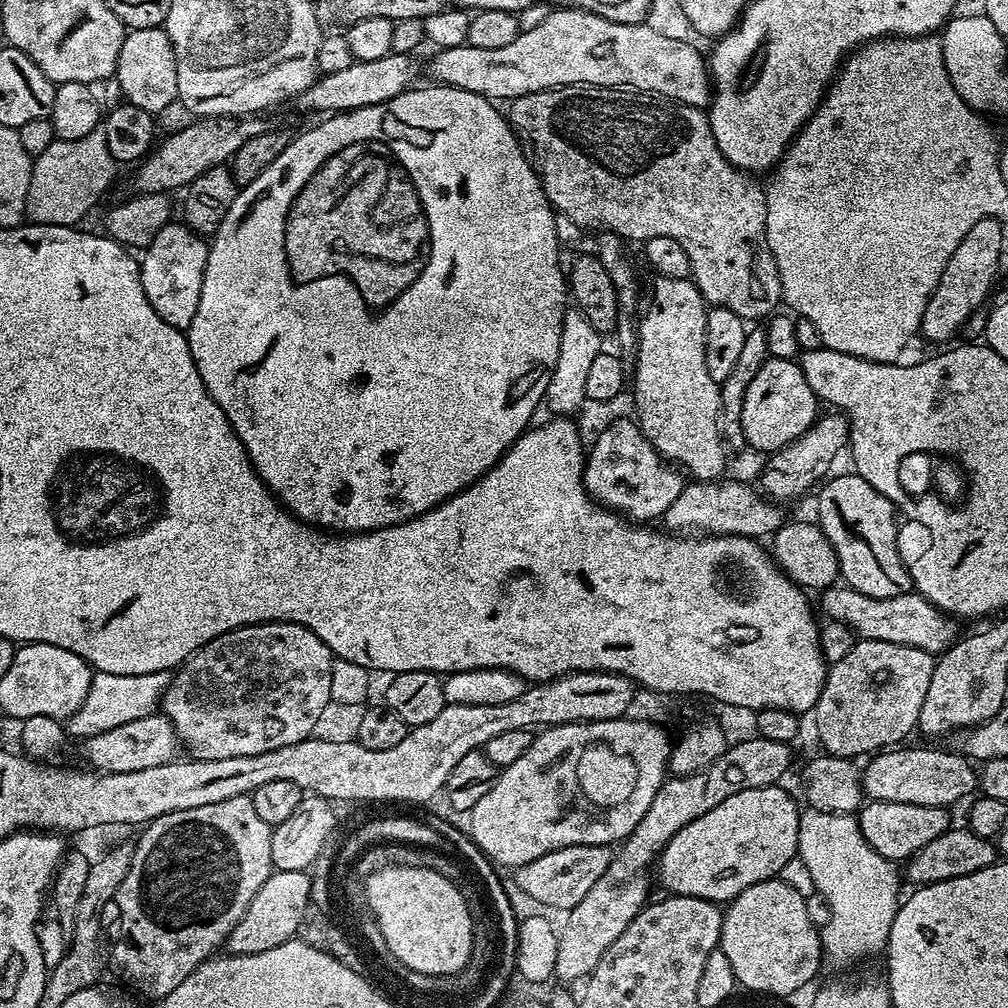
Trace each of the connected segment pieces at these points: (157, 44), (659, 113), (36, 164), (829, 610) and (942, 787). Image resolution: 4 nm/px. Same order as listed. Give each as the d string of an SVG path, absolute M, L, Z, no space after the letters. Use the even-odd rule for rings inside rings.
M163 27L129 29L122 44L116 63L115 81L118 82L127 103L138 106L154 115L174 104L177 94L177 59L174 58L173 44Z
M571 84L570 86L562 86L561 88L551 88L550 90L542 90L541 92L535 92L534 94L526 94L525 96L519 96L517 100L511 101L510 107L512 108L509 112L506 112L506 119L509 124L512 125L512 130L516 134L516 139L520 141L525 153L530 157L532 162L532 167L536 169L537 176L540 177L540 184L544 188L544 193L546 198L551 202L553 209L561 217L564 216L572 224L577 224L580 228L596 228L595 230L607 230L623 236L625 241L633 242L632 240L637 240L637 242L643 242L649 240L650 238L674 238L674 242L678 242L678 246L682 246L682 250L686 250L686 258L690 258L690 270L691 281L696 285L698 291L702 293L705 301L709 305L715 306L717 308L725 308L726 310L734 310L734 314L738 314L746 322L756 322L756 320L761 316L761 318L767 317L769 314L775 313L777 311L776 307L781 307L782 297L780 295L780 275L778 274L778 266L776 265L776 259L774 254L770 250L770 246L766 242L766 214L768 213L768 198L766 195L766 188L763 183L759 184L757 177L755 175L749 174L742 168L735 168L726 157L722 154L722 150L718 150L718 142L714 142L714 134L712 133L712 127L708 121L707 115L699 108L691 108L688 104L679 104L677 100L667 100L664 96L658 96L651 92L637 92L635 90L621 90L618 88L594 88L587 84Z
M97 130L76 141L56 139L32 161L30 190L26 194L25 217L33 224L76 226L99 202L112 184L118 165L106 146L106 134Z
M833 586L823 589L824 616L829 620L842 622L862 640L894 642L902 646L914 646L933 654L945 651L957 639L957 621L947 612L933 606L919 592L903 592L894 598L870 598L855 592L847 586Z
M893 746L881 750L867 761L869 764L865 768L863 766L860 784L868 800L948 808L958 803L963 796L971 797L977 791L977 769L959 751L943 752L940 748L908 747Z

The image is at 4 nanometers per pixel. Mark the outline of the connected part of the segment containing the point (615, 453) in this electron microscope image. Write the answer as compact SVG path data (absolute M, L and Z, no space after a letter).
M632 418L606 425L586 452L584 489L601 508L632 522L659 521L664 512L670 510L674 498L682 494L685 483L685 477L658 450L654 450L639 423Z

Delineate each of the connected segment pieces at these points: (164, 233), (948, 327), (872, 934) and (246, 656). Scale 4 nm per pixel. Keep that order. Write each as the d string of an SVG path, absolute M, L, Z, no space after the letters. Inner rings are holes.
M169 222L154 234L154 238L143 249L139 261L142 290L154 306L154 314L175 328L186 330L198 314L198 302L202 290L202 278L206 274L209 241L183 222Z
M995 216L982 218L966 233L966 238L954 250L950 262L946 262L946 270L942 270L942 278L938 278L938 286L934 286L934 294L926 302L926 310L922 314L919 335L928 340L944 340L956 327L977 315L992 283L996 280L996 271L1000 268L1000 259L1004 256L1004 228Z
M810 807L800 814L796 850L799 863L804 863L813 886L828 907L828 921L819 929L823 955L836 964L852 964L879 952L881 955L887 949L890 926L902 900L897 865L882 858L862 838L855 815L826 813Z
M271 620L268 624L235 628L203 644L184 661L164 691L162 714L174 726L183 751L185 748L191 759L222 760L266 754L311 737L322 710L332 702L330 670L333 659L326 642L301 624Z

